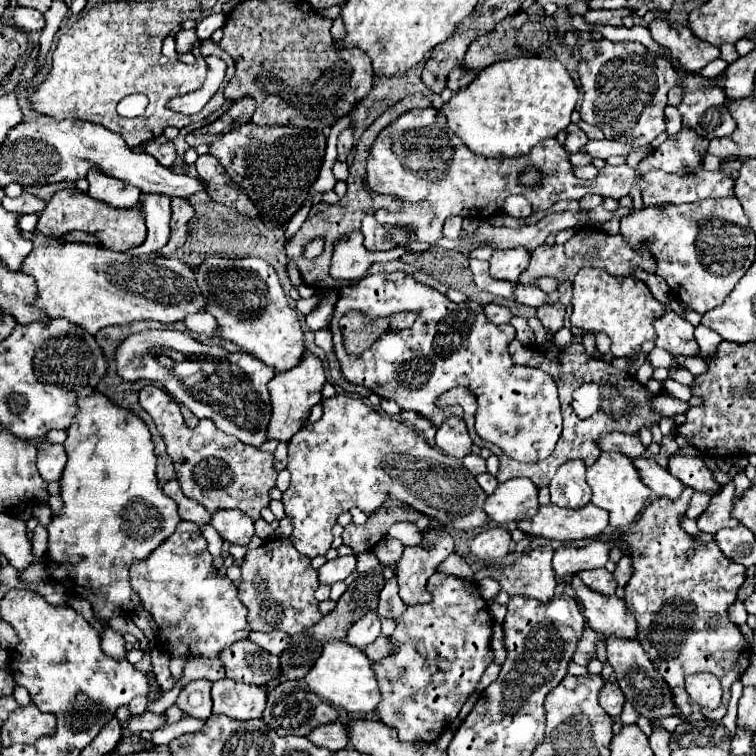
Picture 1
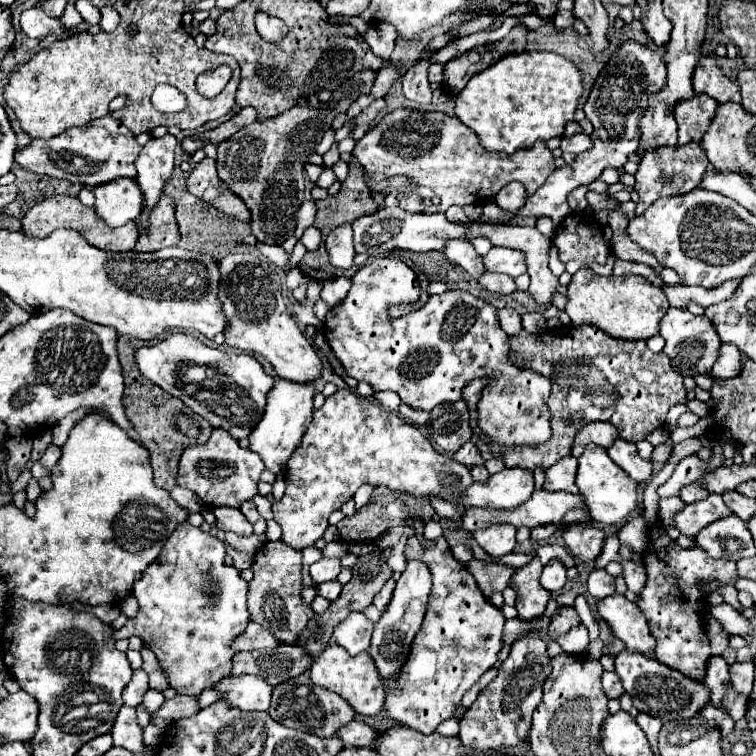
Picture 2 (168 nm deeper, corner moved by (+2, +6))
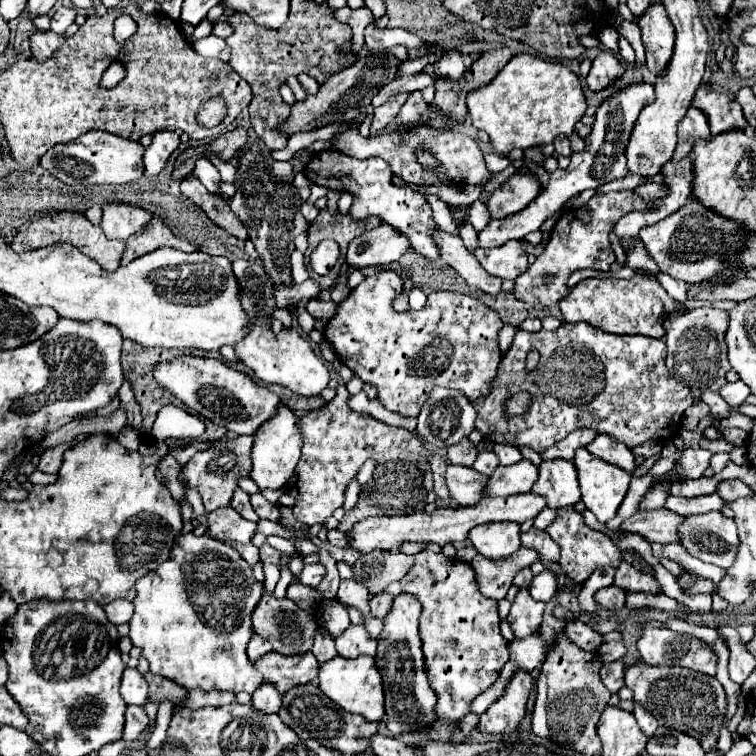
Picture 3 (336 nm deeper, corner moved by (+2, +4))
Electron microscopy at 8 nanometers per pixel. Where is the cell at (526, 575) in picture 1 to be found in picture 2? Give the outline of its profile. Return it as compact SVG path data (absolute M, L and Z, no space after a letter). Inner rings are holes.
M534 556L534 560L522 568L516 570L516 574L512 576L512 588L518 592L518 618L522 620L534 620L538 616L544 614L548 600L550 600L550 592L546 592L540 586L540 572L542 572L542 562L538 556Z

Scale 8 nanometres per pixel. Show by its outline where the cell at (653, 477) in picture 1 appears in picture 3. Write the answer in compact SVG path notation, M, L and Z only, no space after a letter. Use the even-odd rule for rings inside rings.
M598 434L598 438L594 438L594 442L590 442L590 446L586 446L592 454L596 454L598 458L610 462L610 464L616 464L620 466L622 470L626 472L634 472L640 464L636 462L636 456L632 454L632 450L618 442L616 438L610 438L606 434Z

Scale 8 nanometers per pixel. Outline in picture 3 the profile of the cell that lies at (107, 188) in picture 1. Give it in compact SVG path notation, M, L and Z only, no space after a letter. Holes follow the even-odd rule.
M108 202L102 206L102 230L106 238L122 238L126 240L134 232L138 232L152 214L142 206L128 202Z

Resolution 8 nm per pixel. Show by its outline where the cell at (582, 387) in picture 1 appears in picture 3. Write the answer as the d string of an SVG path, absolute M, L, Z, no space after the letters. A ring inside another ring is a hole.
M564 322L558 330L548 332L524 332L518 330L514 336L514 342L506 356L502 358L496 378L492 380L490 394L476 400L476 430L484 436L484 440L492 440L494 444L512 444L516 448L528 446L536 452L544 452L562 438L566 438L576 428L594 428L596 432L608 434L620 442L624 442L628 448L634 448L652 436L656 438L672 438L680 430L680 418L684 410L694 402L690 388L682 382L670 378L670 372L664 366L666 358L666 346L664 340L635 336L619 336L606 334L602 330L594 330L594 326L586 326L586 322L568 324ZM528 350L536 350L540 354L540 362L534 370L526 370L526 356ZM522 392L530 392L532 404L530 412L524 418L504 418L502 404L508 396Z

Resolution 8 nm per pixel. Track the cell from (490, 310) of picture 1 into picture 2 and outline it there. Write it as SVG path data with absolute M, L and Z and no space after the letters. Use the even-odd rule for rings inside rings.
M502 308L498 312L498 320L500 320L500 326L502 330L508 334L508 336L514 336L522 330L522 320L520 320L520 314L512 308Z

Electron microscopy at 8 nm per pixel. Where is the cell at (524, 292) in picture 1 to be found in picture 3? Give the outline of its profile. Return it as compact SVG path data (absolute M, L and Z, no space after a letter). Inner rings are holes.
M446 232L434 234L438 248L442 250L442 260L452 266L472 288L480 288L486 294L500 294L502 292L502 278L490 276L480 262L464 248L458 236L450 236Z

